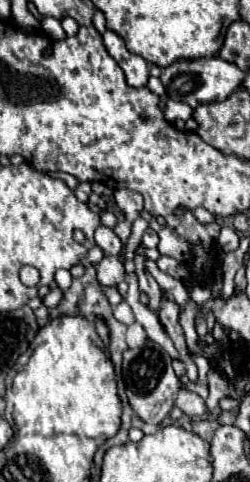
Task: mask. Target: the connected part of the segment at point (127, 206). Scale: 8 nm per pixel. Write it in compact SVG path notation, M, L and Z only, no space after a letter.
M116 190L114 200L116 200L118 208L124 212L126 220L130 220L130 222L134 222L144 208L142 196L138 192L132 192L132 190Z

